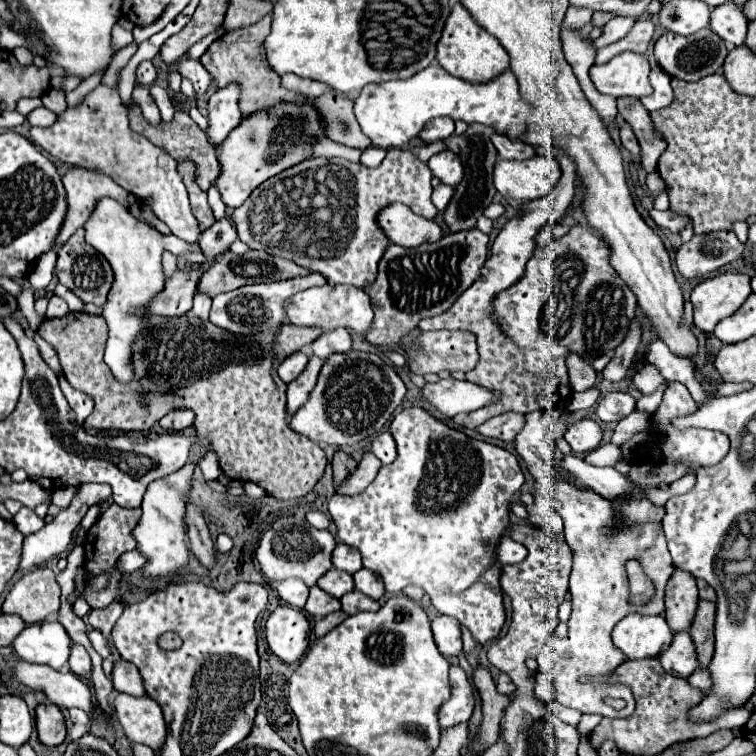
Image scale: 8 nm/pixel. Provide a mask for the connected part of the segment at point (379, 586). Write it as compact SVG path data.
M362 568L354 574L354 588L360 590L362 594L378 600L384 594L384 584L382 578L376 576L374 572L370 572L368 568Z

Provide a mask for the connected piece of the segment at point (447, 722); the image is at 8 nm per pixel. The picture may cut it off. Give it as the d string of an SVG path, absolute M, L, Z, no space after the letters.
M450 666L450 684L452 684L452 696L446 704L442 704L438 714L440 726L444 728L470 720L474 710L472 686L466 678L466 672L460 666Z

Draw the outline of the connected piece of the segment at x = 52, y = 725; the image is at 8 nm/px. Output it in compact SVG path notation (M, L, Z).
M38 704L36 708L36 730L38 738L44 746L58 746L66 738L66 722L54 704Z

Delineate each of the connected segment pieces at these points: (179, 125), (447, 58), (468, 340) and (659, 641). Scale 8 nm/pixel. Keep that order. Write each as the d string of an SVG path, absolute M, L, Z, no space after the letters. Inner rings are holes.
M132 102L132 110L130 110L130 128L132 128L134 132L142 134L144 138L148 138L152 144L164 148L172 158L176 158L176 160L186 160L186 158L190 158L192 162L196 162L196 164L198 164L198 176L196 176L196 180L198 180L198 184L200 184L202 190L208 190L210 182L218 178L220 164L218 164L218 158L216 158L216 150L214 150L214 146L206 140L206 134L198 128L198 124L196 124L186 112L176 112L176 114L174 114L174 120L172 120L170 124L160 122L158 126L152 128L152 126L142 118L140 108Z
M458 2L458 4L454 4L454 8L446 20L446 26L442 30L436 62L446 72L450 72L458 78L464 78L468 82L488 82L508 68L510 56L502 48L502 44L492 34L488 34L480 24L476 24L474 18L470 16L470 12Z
M416 328L416 342L422 344L422 354L408 354L412 374L426 376L430 372L468 372L478 362L476 338L470 332L436 330L422 332Z
M638 612L622 618L612 632L614 644L630 660L658 656L666 646L670 646L672 636L674 632L664 616L646 616Z

